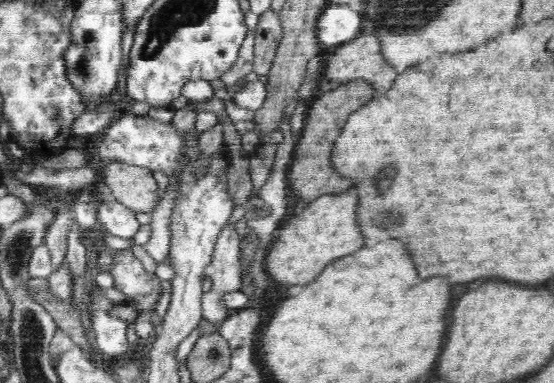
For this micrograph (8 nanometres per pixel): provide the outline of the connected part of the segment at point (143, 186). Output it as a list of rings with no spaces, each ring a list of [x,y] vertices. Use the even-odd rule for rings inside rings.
[[[110,162],[100,166],[99,176],[99,180],[112,190],[116,201],[134,212],[149,213],[156,208],[157,182],[150,169],[124,162]]]

